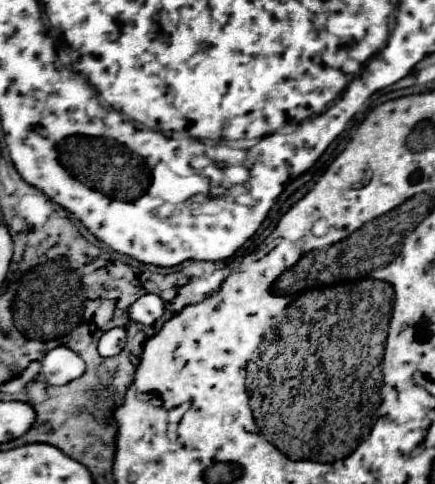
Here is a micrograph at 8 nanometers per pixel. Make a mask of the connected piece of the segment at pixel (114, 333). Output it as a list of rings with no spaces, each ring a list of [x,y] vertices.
[[[119,327],[109,329],[99,337],[97,351],[101,357],[115,357],[125,347],[125,341],[127,341],[125,329],[119,329]]]

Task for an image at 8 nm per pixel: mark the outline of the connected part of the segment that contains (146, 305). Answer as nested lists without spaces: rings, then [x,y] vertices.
[[[143,295],[129,309],[131,319],[137,323],[145,323],[145,325],[155,323],[163,315],[163,311],[165,311],[165,303],[157,295]]]

